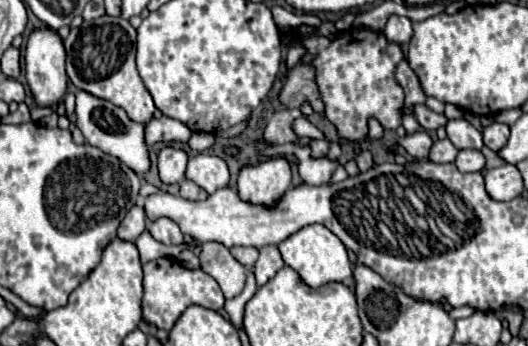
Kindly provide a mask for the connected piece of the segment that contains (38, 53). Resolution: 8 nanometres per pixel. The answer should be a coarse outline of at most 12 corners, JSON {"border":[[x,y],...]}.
{"border":[[30,34],[24,64],[38,106],[54,106],[68,86],[62,38]]}

